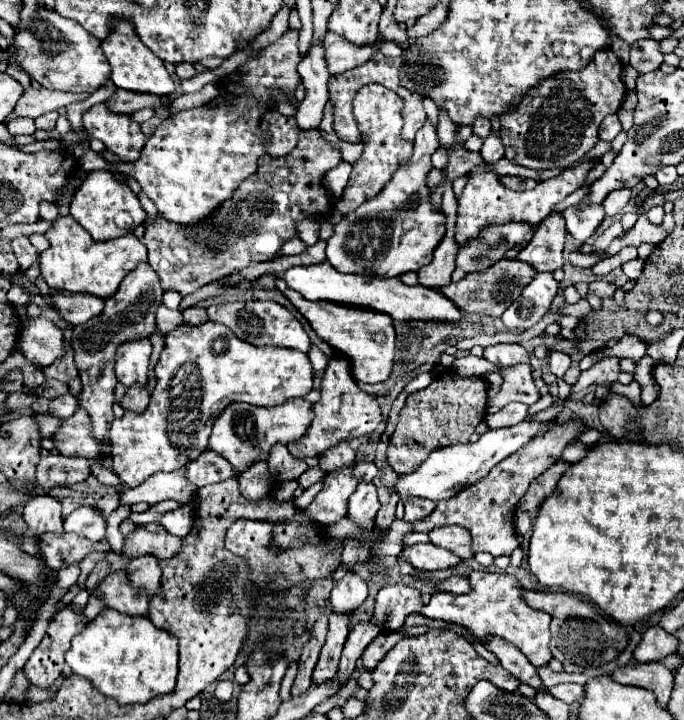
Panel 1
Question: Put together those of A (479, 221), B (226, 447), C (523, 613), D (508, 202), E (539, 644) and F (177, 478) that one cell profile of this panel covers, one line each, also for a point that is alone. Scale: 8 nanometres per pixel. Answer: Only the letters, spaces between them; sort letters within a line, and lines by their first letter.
A D
B
C E
F

